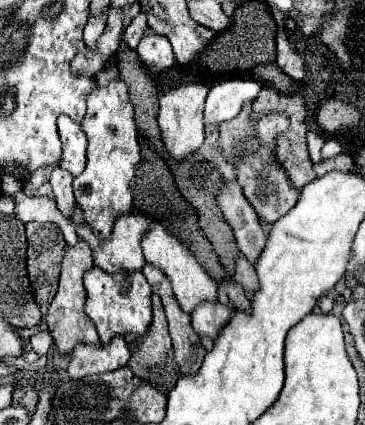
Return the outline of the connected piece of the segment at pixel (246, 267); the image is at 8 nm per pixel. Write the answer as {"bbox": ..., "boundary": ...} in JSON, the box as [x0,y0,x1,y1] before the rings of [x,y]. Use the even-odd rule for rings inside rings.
{"bbox":[233,255,257,297],"boundary":[[[243,255],[237,261],[237,269],[235,269],[233,279],[235,279],[237,285],[241,285],[245,289],[245,293],[249,297],[257,291],[257,273],[255,273],[255,267]]]}

